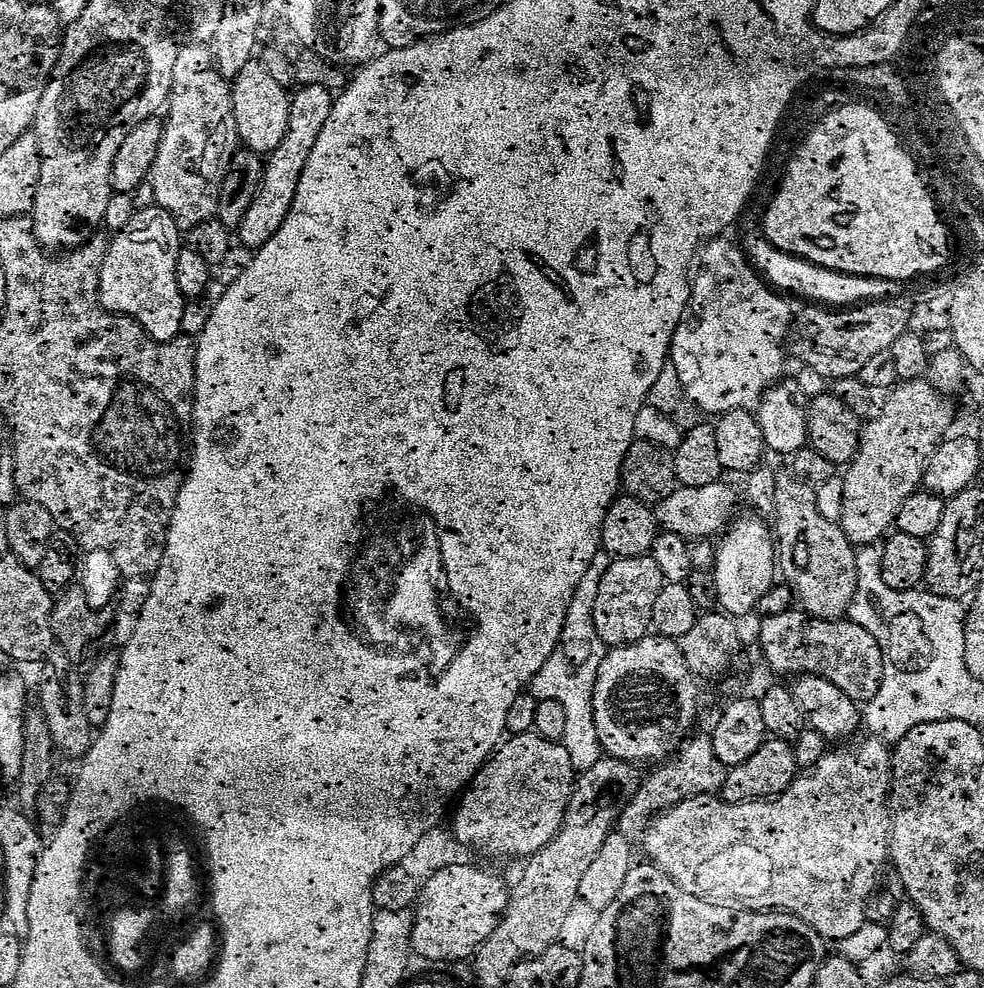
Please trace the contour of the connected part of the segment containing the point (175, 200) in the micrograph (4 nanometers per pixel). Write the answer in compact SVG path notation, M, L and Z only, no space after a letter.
M188 42L188 45L185 43L183 47L181 47L180 52L174 58L172 91L168 97L166 105L166 113L167 112L168 121L166 119L163 121L162 131L160 133L160 145L156 151L156 157L152 163L152 171L150 173L150 187L154 190L154 198L156 199L155 207L167 212L173 221L177 220L178 223L185 224L185 226L201 224L202 222L213 219L216 215L222 178L230 166L230 158L235 154L238 147L238 137L236 134L236 127L234 126L234 110L232 109L232 89L229 81L216 69L216 65L212 59L211 47L205 46L203 43L195 42Z

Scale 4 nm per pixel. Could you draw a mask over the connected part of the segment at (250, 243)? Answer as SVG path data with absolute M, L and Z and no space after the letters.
M302 84L291 93L286 134L282 134L282 142L278 142L278 146L267 153L262 182L238 229L238 240L243 247L253 250L261 248L274 234L274 230L282 226L286 214L290 214L290 202L294 202L294 194L298 194L298 178L302 178L302 166L306 166L306 158L310 158L310 149L314 147L318 133L329 127L332 96L333 93L322 84Z

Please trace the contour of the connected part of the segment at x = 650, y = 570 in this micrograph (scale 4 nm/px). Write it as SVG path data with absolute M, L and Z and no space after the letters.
M650 554L613 559L598 582L598 594L594 594L594 630L598 630L598 638L606 646L619 646L649 635L654 602L665 583L658 562Z

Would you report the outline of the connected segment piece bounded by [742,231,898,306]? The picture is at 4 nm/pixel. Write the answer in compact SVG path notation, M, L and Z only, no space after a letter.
M759 231L750 233L745 240L742 240L742 244L746 249L749 261L777 289L785 290L784 288L789 288L790 291L797 292L800 296L809 296L812 299L809 301L812 302L823 302L828 306L856 306L861 302L895 297L896 288L898 288L895 280L883 280L871 274L833 272L831 268L811 264L808 260L801 260L799 256L791 256L789 252L783 252L781 248L775 248Z

